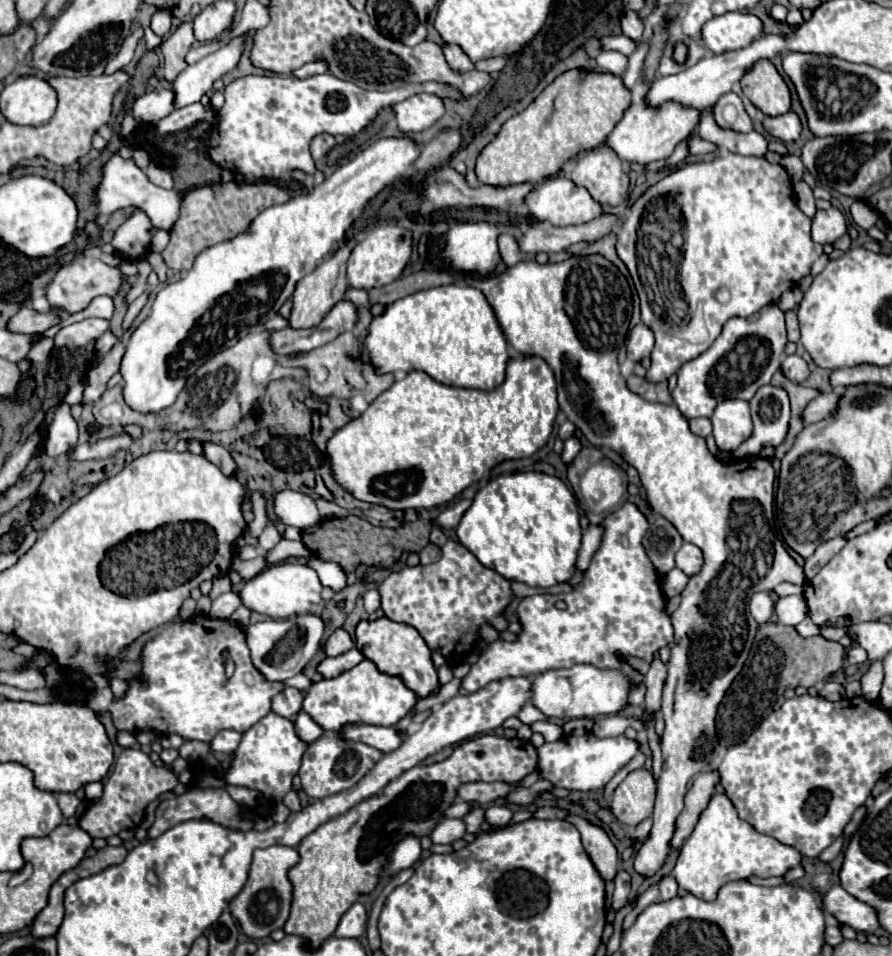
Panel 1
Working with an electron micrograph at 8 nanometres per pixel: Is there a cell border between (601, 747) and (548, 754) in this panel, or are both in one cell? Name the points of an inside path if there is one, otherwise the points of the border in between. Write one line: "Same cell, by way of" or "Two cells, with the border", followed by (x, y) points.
Same cell, by way of (574, 755)

